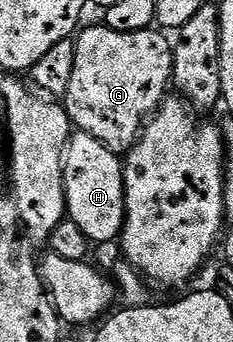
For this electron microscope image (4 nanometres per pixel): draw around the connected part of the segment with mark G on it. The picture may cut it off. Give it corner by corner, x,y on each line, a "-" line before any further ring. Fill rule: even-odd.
105,25
85,27
74,36
73,77
69,77
69,89
65,96
67,115
78,130
89,133
89,137
97,137
101,145
116,153
126,153
131,150
151,116
159,110
164,99
168,98
169,88
173,83
172,40
159,29
117,33

